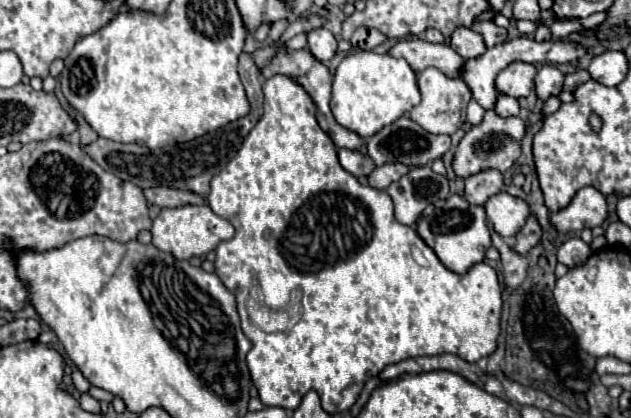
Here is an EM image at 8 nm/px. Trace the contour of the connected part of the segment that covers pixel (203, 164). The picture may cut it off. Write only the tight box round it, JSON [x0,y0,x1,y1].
[82,53,262,197]

